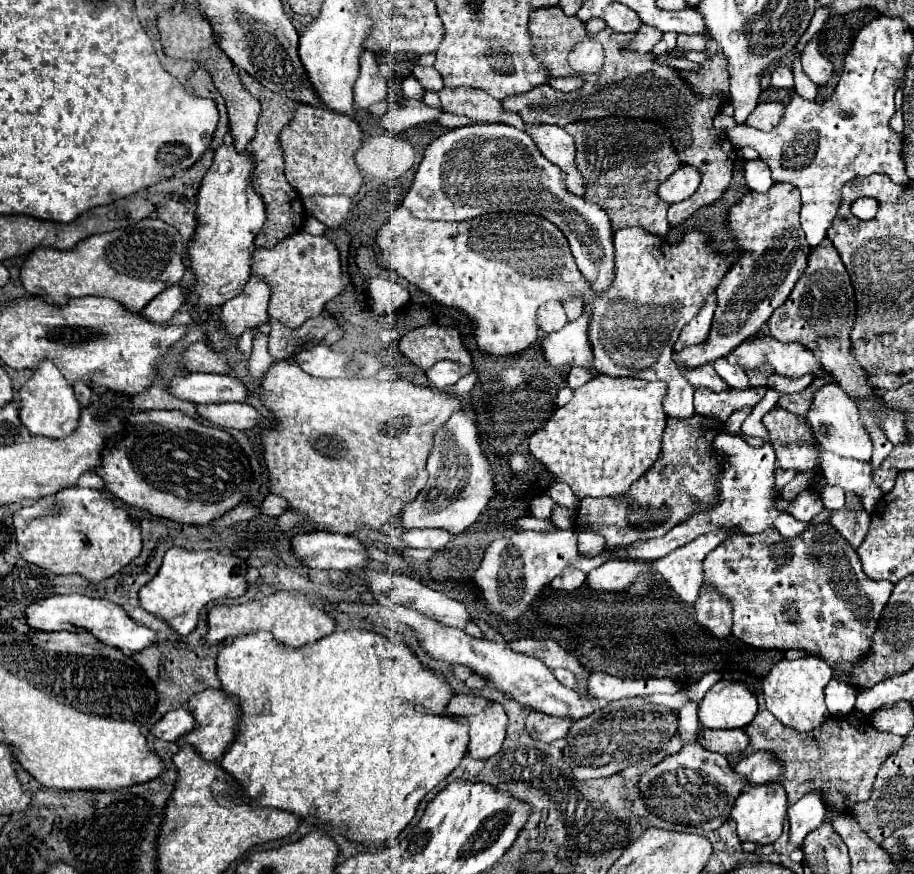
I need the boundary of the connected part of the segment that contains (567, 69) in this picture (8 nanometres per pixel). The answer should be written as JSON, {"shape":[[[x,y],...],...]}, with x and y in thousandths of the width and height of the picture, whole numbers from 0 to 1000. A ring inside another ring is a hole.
{"shape":[[[611,7],[586,9],[578,23],[578,37],[582,41],[582,62],[586,62],[586,69],[602,85],[602,89],[630,87],[626,76],[621,73],[621,57],[630,50],[630,43],[641,41],[639,27],[630,18],[619,18]]]}

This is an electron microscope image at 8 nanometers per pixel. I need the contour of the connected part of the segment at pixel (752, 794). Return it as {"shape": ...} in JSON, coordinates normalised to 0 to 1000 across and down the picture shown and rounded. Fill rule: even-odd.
{"shape":[[[853,897],[818,899],[805,913],[799,936],[805,945],[805,954],[812,963],[818,961],[818,963],[825,963],[827,968],[838,968],[838,966],[845,966],[849,959],[853,959],[858,936],[860,936],[860,927],[862,927],[862,918],[860,918],[858,902]]]}

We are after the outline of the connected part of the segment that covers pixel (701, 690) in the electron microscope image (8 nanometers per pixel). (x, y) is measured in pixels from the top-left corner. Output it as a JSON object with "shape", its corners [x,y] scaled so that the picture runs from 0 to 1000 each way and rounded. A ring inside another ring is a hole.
{"shape":[[[779,767],[779,769],[775,769],[775,771],[770,771],[761,783],[757,783],[755,787],[753,787],[753,796],[757,799],[757,801],[761,801],[761,803],[766,803],[768,799],[770,799],[770,794],[786,780],[790,776],[790,771],[788,769],[783,769],[783,767]]]}

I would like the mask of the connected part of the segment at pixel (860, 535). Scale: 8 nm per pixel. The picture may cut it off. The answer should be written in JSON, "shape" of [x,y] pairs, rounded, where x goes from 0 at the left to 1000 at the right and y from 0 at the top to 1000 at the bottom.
{"shape":[[[928,581],[921,584],[912,584],[910,593],[908,593],[908,602],[923,616],[930,620],[932,627],[939,627],[950,609],[952,602],[952,588],[947,584],[941,586],[932,586]]]}

